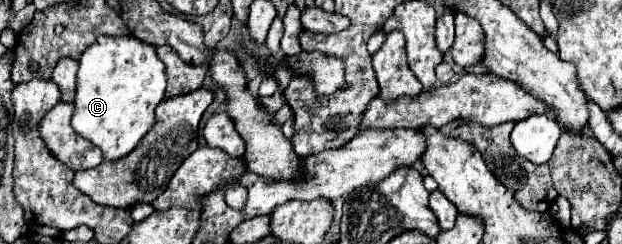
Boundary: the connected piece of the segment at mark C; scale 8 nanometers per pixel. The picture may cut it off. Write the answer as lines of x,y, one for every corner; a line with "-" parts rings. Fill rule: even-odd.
98,37
82,55
72,127
78,135
100,147
106,161
118,161
136,149
140,139
156,125
154,109
164,99
166,71
154,45
136,37

